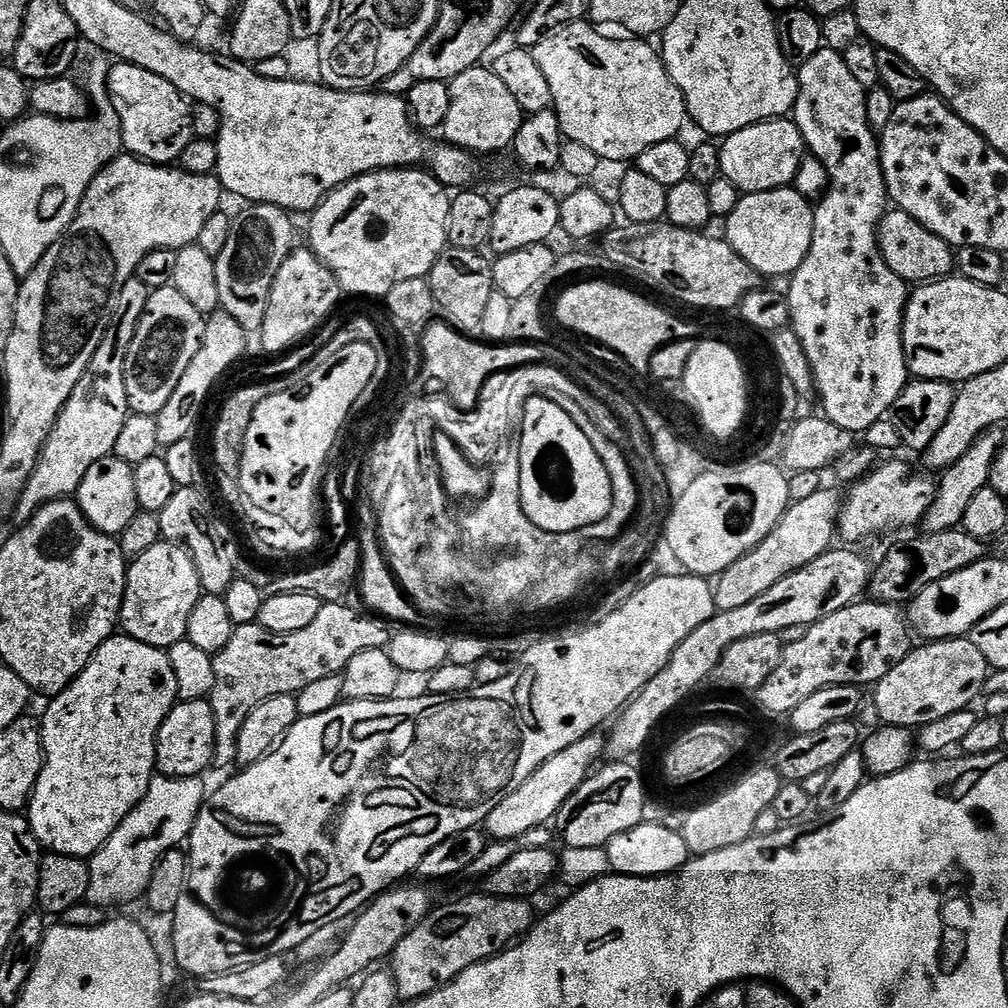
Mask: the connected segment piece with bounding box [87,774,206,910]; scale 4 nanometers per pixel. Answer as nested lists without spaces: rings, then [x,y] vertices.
[[[155,775],[150,786],[138,802],[138,806],[114,830],[114,834],[87,861],[90,870],[90,890],[87,903],[97,904],[99,908],[111,910],[119,904],[132,904],[148,891],[148,883],[154,874],[154,866],[166,853],[179,849],[192,834],[192,827],[198,818],[200,808],[206,799],[205,781],[199,776],[174,778],[173,776]]]

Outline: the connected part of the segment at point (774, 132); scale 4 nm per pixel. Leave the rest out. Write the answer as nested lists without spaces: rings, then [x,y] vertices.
[[[788,118],[746,126],[746,130],[723,137],[719,150],[721,177],[725,181],[728,179],[740,194],[789,187],[795,181],[798,166],[806,155],[802,134],[795,122]]]

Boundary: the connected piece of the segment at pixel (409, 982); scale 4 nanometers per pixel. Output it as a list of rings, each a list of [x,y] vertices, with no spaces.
[[[479,895],[456,900],[445,908],[433,907],[428,917],[414,930],[410,930],[410,934],[406,934],[402,942],[398,942],[390,957],[390,971],[396,979],[396,995],[401,1001],[420,1000],[432,992],[437,992],[439,988],[458,978],[458,974],[462,974],[470,966],[494,958],[505,948],[511,948],[532,927],[534,915],[532,916],[531,903],[527,899]]]

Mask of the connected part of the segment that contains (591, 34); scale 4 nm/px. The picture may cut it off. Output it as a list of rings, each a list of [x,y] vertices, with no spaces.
[[[581,22],[579,24],[568,24],[564,28],[558,28],[555,32],[548,33],[542,42],[538,42],[538,46],[531,48],[535,62],[542,68],[542,73],[550,82],[550,94],[552,95],[552,105],[560,123],[560,132],[564,135],[565,140],[573,140],[579,142],[581,146],[587,146],[588,149],[594,150],[594,154],[598,154],[601,161],[608,160],[628,160],[635,161],[636,157],[642,154],[642,150],[650,150],[650,146],[658,146],[658,142],[666,142],[667,140],[677,139],[684,128],[684,120],[689,119],[688,107],[684,101],[682,90],[678,90],[678,86],[670,78],[670,74],[666,70],[661,53],[651,48],[651,43],[645,42],[640,38],[624,38],[628,40],[611,40],[608,36],[603,36],[603,31],[597,30],[591,23]]]

